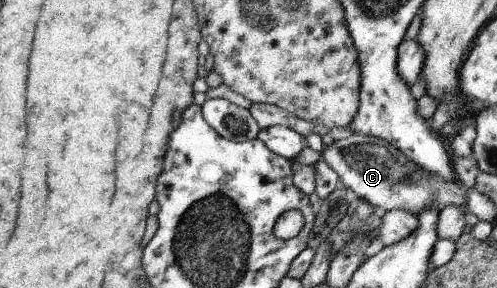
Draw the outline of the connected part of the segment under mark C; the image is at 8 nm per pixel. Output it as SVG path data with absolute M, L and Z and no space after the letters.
M357 132L346 139L334 141L326 148L323 147L321 155L321 159L339 176L340 185L375 207L383 207L387 212L403 210L419 215L427 208L441 213L447 206L456 206L471 227L481 222L468 208L470 191L462 183L456 182L455 178L448 180L442 175L431 174L421 166L418 167L394 144L384 139Z

